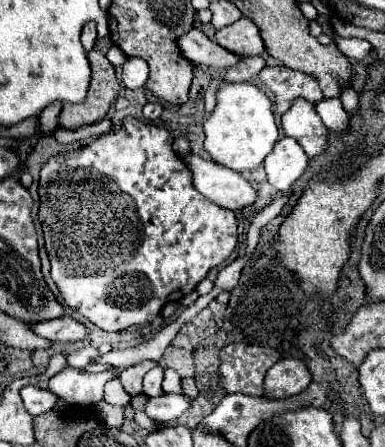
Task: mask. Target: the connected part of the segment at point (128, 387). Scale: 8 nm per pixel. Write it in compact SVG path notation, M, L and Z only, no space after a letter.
M142 362L135 366L133 371L128 371L128 373L122 373L119 376L123 388L127 394L135 396L135 394L141 394L143 386L143 378L147 370L151 370L155 366L155 362Z

